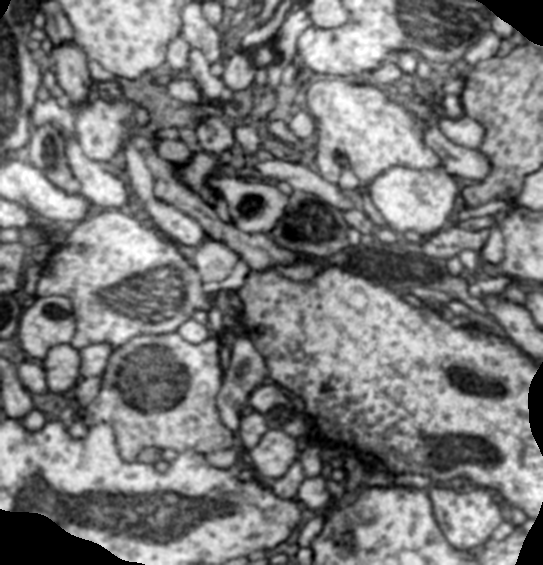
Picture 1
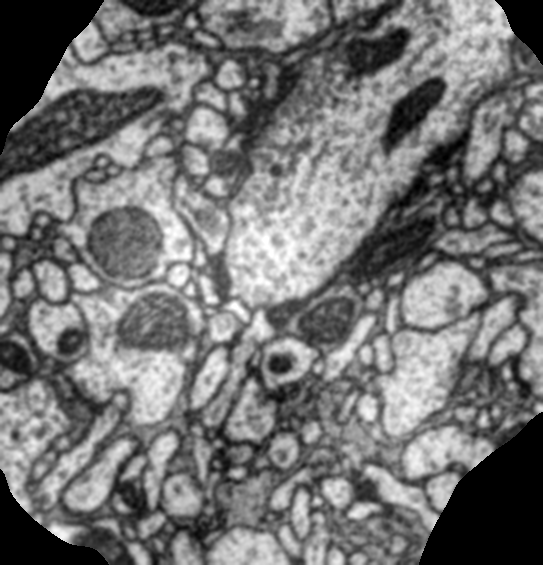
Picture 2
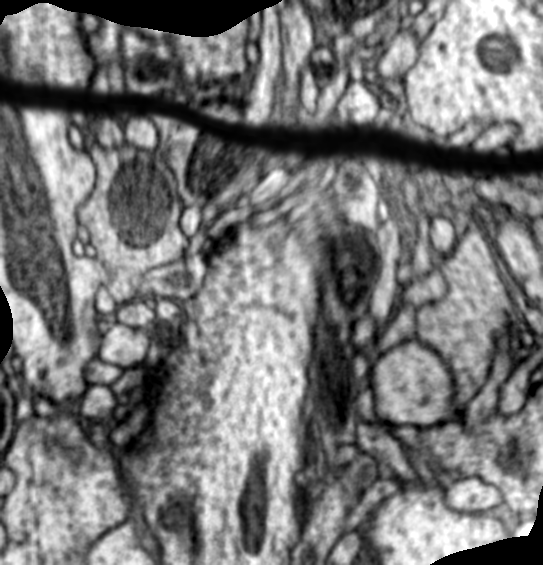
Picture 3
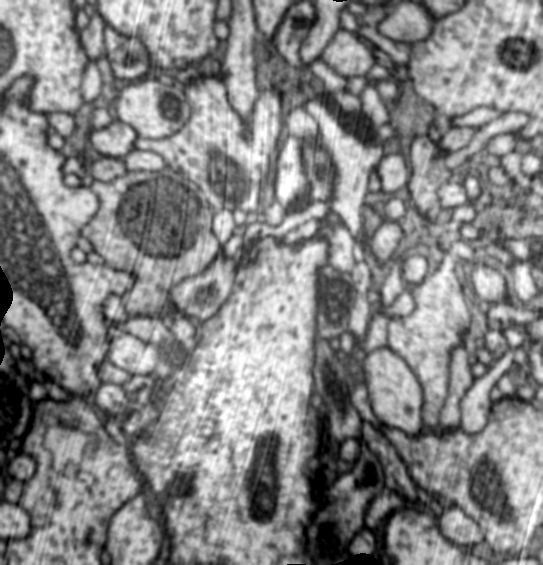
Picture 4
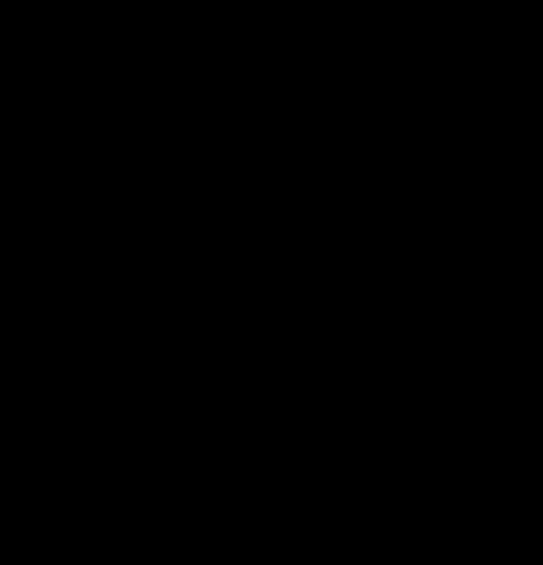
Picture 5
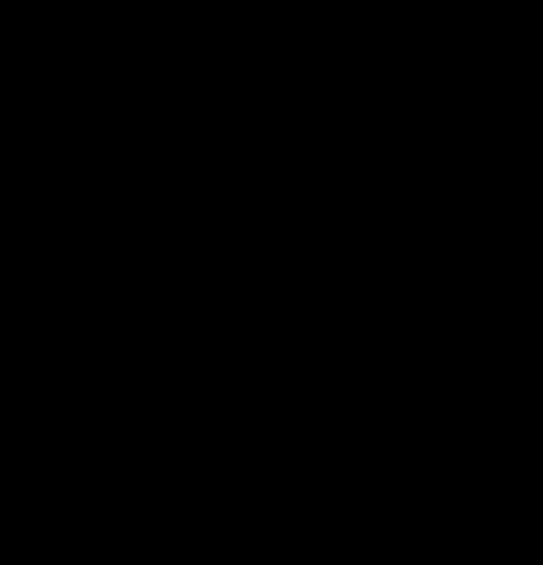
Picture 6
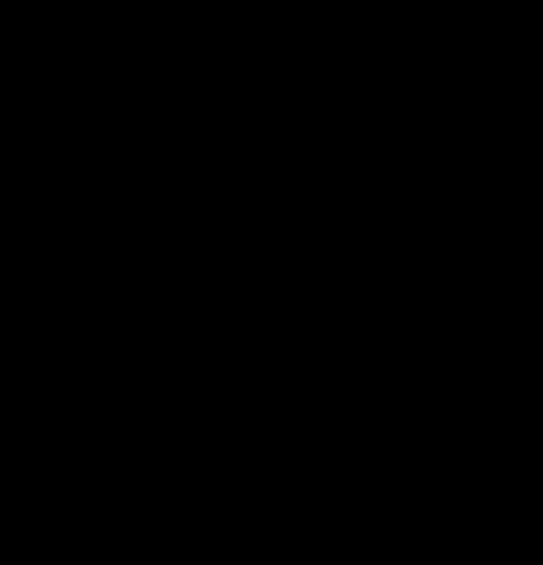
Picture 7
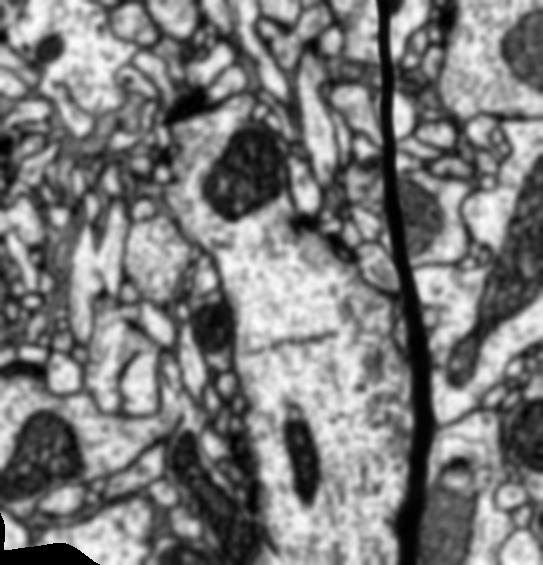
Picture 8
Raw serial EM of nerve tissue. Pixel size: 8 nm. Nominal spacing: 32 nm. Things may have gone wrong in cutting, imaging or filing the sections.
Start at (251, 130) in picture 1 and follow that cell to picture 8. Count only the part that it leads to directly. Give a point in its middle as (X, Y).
(143, 209)

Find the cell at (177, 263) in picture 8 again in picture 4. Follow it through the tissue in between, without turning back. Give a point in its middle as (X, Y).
(385, 241)

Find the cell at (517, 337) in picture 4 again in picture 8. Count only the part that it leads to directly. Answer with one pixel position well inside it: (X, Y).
(31, 302)

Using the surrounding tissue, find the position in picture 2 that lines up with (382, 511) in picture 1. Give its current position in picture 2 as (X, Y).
(283, 28)

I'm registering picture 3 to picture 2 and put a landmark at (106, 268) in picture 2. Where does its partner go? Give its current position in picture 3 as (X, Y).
(145, 168)

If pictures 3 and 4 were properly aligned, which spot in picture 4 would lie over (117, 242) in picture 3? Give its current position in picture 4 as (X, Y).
(134, 251)

